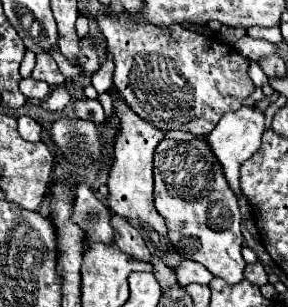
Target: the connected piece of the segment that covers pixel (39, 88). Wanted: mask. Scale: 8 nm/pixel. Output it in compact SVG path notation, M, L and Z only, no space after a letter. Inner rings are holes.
M25 78L19 84L19 90L27 96L27 98L35 98L35 100L45 100L49 96L49 84L33 80L33 78Z

